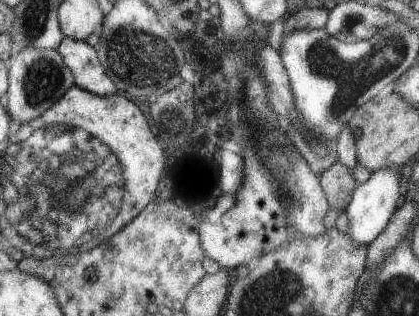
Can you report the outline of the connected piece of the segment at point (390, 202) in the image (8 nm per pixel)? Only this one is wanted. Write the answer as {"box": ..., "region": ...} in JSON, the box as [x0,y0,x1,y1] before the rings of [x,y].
{"box":[344,165,402,245],"region":[[[388,165],[383,169],[373,170],[369,178],[359,183],[344,211],[347,212],[349,225],[344,231],[355,243],[366,245],[372,242],[386,228],[391,214],[396,208],[398,198],[398,186],[402,179],[396,165]]]}

